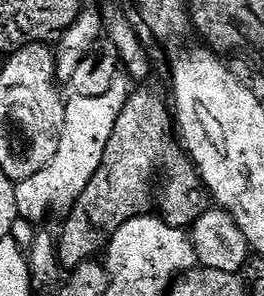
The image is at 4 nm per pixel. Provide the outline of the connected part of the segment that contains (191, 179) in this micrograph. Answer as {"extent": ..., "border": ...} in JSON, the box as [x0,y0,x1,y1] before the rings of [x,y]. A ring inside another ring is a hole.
{"extent":[59,88,211,272],"border":[[[152,88],[135,89],[116,120],[97,171],[72,205],[64,233],[59,233],[59,265],[72,272],[78,265],[89,263],[127,221],[145,215],[154,200],[154,178],[162,171],[166,174],[166,184],[160,198],[160,217],[176,229],[189,229],[208,212],[211,195],[179,140],[171,107],[166,106],[163,94]]]}

